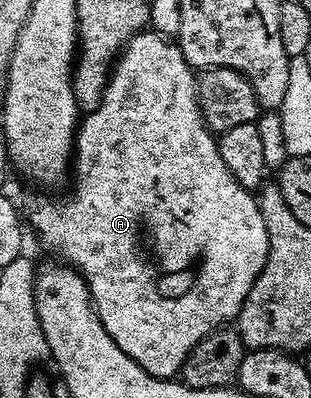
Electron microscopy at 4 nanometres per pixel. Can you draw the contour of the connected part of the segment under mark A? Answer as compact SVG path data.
M144 30L123 47L112 67L107 89L97 110L86 113L78 125L73 149L73 176L74 172L75 189L71 197L68 200L37 201L31 208L31 228L45 247L60 252L67 259L64 261L82 274L87 289L91 291L95 313L101 318L105 330L109 330L109 338L113 338L113 342L117 342L117 346L121 346L121 350L125 350L125 354L129 354L129 358L133 358L133 362L151 376L174 377L182 369L193 346L200 344L210 332L230 325L238 317L253 282L265 266L269 250L259 201L239 185L233 174L229 174L229 166L225 166L221 158L216 137L203 121L203 111L199 109L196 73L185 62L178 43L155 31Z

